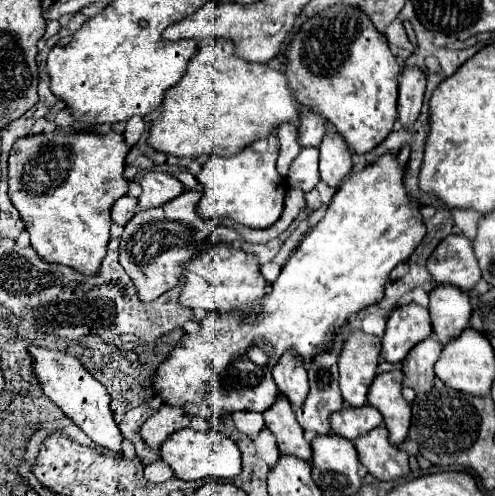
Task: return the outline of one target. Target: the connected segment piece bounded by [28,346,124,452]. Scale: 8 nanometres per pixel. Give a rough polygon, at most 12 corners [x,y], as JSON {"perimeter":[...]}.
{"perimeter":[[28,346],[42,392],[120,452],[106,388],[78,358]]}

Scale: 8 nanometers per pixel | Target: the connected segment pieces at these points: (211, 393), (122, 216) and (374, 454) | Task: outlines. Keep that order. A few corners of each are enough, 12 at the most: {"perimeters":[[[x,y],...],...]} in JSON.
{"perimeters":[[[406,164],[352,172],[256,318],[210,312],[166,404],[264,412],[426,234]],[[122,196],[112,208],[112,220],[124,226],[136,214],[136,198]],[[386,426],[354,440],[362,466],[378,480],[400,480],[408,454]]]}

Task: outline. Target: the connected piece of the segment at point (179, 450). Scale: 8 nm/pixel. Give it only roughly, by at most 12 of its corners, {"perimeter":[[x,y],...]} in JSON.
{"perimeter":[[220,430],[174,432],[160,456],[180,480],[234,478],[238,446]]}

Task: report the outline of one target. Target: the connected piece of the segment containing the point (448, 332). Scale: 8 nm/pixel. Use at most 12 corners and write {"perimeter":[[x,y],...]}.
{"perimeter":[[434,286],[430,318],[442,344],[468,326],[472,304],[456,286]]}

